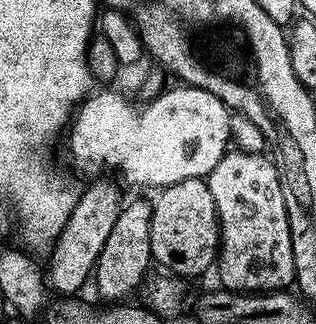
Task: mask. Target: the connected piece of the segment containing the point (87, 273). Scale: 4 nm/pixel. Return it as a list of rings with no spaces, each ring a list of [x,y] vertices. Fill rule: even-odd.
[[[95,179],[84,193],[80,192],[75,199],[75,206],[59,233],[59,237],[50,246],[51,262],[45,265],[45,276],[48,286],[59,295],[75,295],[83,284],[92,280],[95,264],[101,255],[101,247],[109,240],[113,231],[113,223],[117,223],[117,215],[123,210],[125,196],[119,189],[114,189],[107,181]]]

